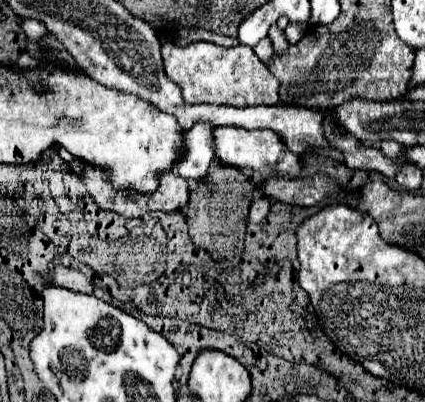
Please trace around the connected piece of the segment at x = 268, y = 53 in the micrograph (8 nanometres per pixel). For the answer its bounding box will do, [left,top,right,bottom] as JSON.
[254,37,274,63]

